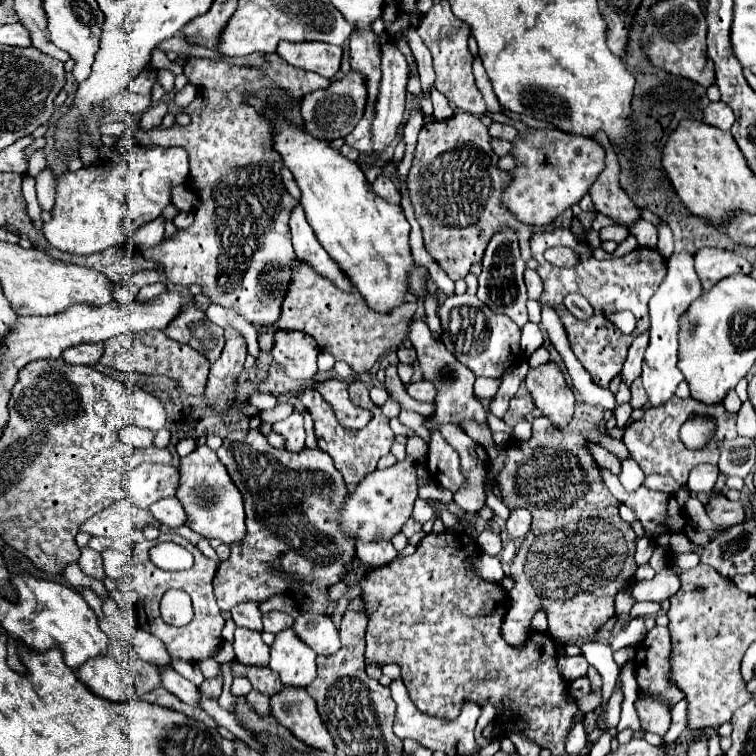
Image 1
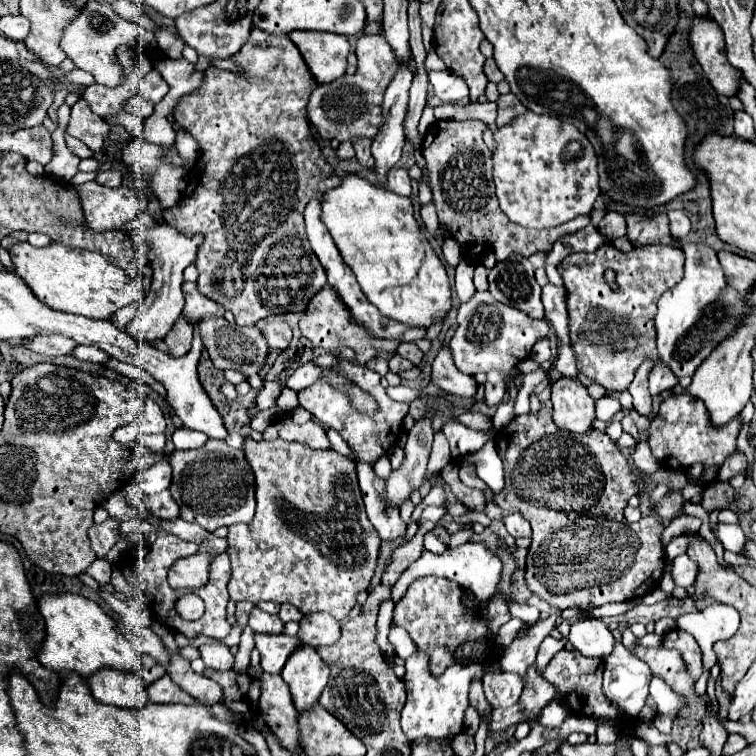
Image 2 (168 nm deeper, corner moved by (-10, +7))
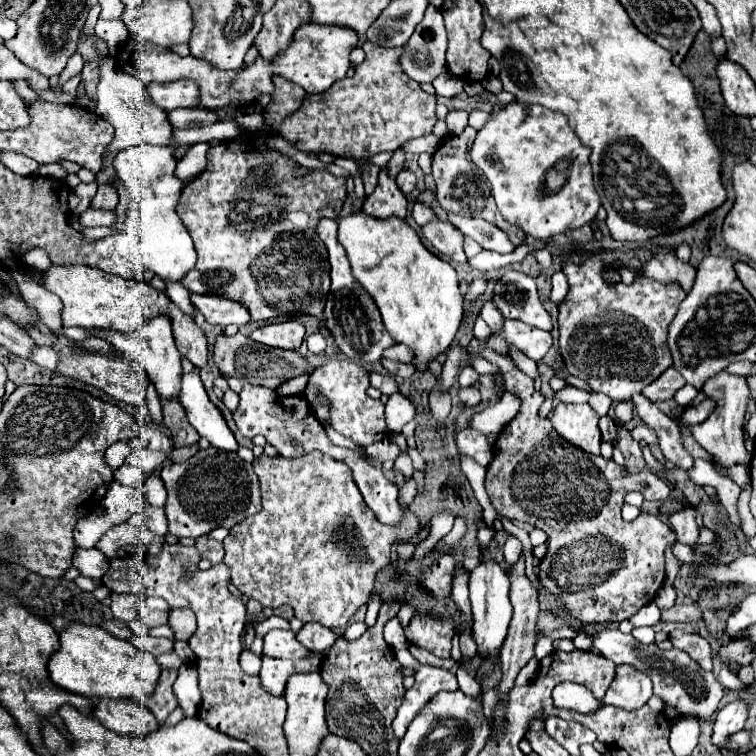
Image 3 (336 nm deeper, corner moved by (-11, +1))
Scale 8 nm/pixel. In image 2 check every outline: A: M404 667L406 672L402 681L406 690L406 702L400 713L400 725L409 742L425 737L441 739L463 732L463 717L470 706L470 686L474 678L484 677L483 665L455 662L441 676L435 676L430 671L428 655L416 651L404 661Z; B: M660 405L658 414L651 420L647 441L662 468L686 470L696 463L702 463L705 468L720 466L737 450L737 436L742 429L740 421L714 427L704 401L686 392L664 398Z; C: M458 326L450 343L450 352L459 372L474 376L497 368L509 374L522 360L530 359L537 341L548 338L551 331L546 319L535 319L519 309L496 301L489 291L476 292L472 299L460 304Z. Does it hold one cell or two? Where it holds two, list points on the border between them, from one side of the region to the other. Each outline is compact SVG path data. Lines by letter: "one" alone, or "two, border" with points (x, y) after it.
A: one
B: one
C: one

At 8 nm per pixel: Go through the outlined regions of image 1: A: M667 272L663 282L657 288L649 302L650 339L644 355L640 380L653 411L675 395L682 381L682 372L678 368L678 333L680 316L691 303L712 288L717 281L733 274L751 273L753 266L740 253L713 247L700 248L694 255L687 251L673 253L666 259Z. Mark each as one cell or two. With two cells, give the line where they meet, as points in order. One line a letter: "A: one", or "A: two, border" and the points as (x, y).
A: two, border (693, 255), (695, 273), (704, 290)

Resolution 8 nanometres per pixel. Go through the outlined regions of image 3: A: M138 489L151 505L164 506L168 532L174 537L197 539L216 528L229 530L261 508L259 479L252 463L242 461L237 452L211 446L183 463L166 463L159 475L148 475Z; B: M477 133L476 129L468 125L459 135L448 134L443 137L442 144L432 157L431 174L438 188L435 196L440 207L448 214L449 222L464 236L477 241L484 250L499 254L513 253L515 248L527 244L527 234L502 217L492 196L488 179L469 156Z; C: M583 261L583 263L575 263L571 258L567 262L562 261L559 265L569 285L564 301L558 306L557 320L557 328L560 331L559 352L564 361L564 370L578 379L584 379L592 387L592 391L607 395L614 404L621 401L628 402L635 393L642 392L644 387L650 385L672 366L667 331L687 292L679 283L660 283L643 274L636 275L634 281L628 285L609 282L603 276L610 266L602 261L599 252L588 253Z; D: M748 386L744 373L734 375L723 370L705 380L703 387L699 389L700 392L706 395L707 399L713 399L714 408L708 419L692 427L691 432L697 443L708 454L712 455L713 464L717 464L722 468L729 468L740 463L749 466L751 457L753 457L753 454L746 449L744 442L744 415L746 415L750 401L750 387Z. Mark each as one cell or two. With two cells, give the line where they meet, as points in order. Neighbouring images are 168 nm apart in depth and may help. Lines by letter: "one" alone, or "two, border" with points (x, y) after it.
A: two, border (159, 475), (163, 480), (166, 490), (166, 498), (163, 505)
B: two, border (448, 214), (454, 213), (467, 217), (483, 218), (495, 224), (515, 247)
C: one
D: one

